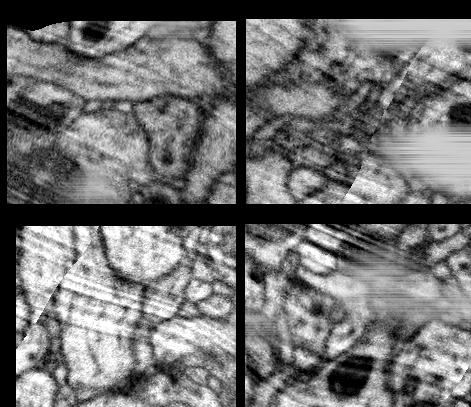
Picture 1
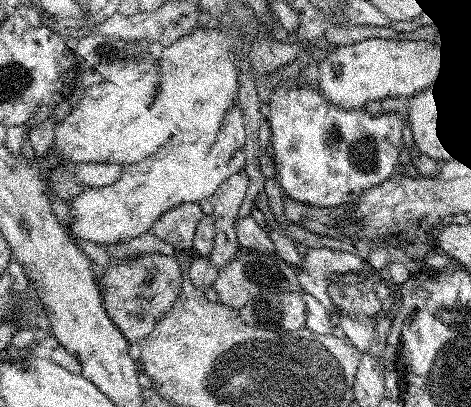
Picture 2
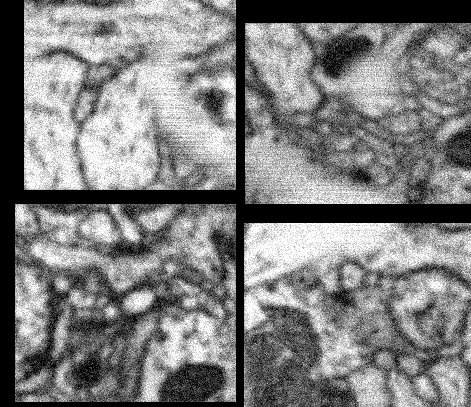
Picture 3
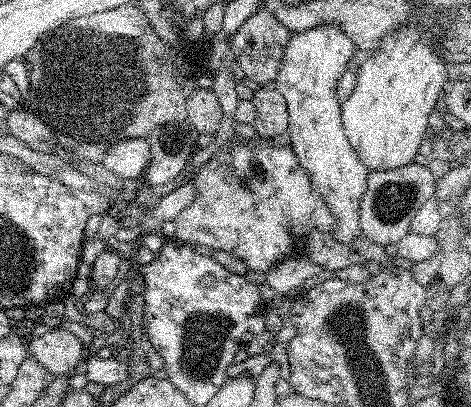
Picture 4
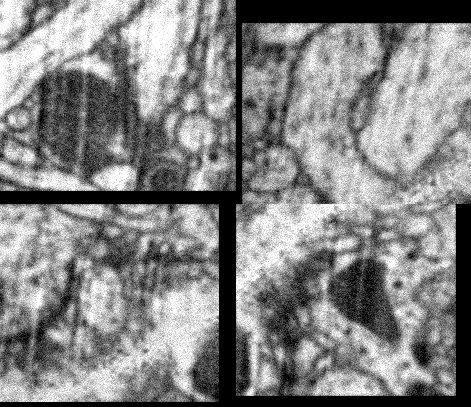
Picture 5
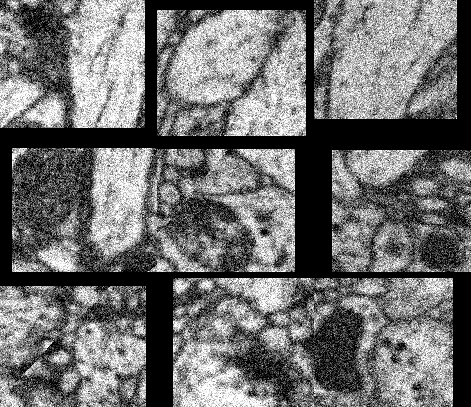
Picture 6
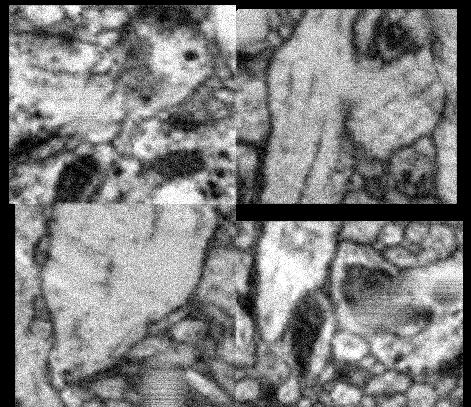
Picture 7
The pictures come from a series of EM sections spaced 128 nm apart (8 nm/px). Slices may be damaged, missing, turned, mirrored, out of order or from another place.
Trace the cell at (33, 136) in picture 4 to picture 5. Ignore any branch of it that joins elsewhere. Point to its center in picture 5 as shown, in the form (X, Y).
(12, 152)

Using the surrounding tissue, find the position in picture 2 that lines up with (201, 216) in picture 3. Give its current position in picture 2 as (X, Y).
(244, 216)

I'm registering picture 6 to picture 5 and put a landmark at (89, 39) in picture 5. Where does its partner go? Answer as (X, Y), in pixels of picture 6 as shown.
(49, 89)

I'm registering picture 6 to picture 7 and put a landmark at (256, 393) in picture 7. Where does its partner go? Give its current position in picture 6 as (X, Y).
(45, 334)

